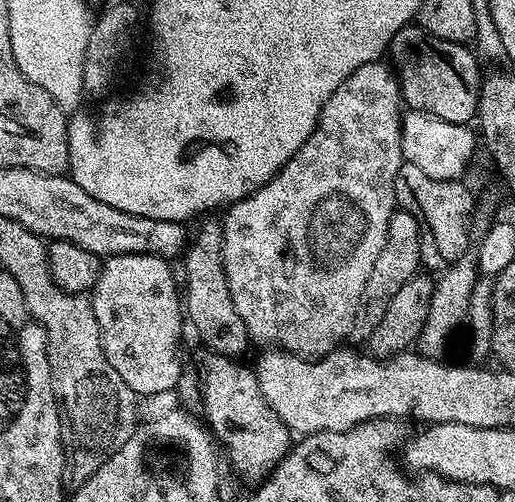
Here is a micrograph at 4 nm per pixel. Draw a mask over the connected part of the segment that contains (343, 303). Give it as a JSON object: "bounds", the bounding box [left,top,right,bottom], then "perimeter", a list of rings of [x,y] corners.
{"bounds":[221,60,404,360],"perimeter":[[[379,60],[364,64],[364,68],[356,68],[336,92],[324,104],[320,112],[318,126],[308,136],[308,140],[284,164],[284,168],[268,184],[264,184],[254,194],[241,198],[233,206],[225,211],[226,218],[221,219],[222,223],[222,263],[228,280],[228,288],[232,292],[232,304],[236,304],[236,312],[240,312],[240,320],[248,328],[251,339],[255,343],[263,342],[263,347],[286,350],[289,354],[296,354],[299,358],[317,360],[326,354],[339,349],[347,337],[351,337],[354,329],[354,319],[360,313],[360,307],[364,302],[368,276],[376,268],[376,258],[380,250],[384,248],[388,236],[388,220],[394,215],[396,203],[394,200],[394,185],[396,184],[396,172],[400,172],[403,164],[402,149],[400,148],[400,132],[402,131],[402,116],[404,103],[402,90],[398,87],[398,76],[385,61]]]}

